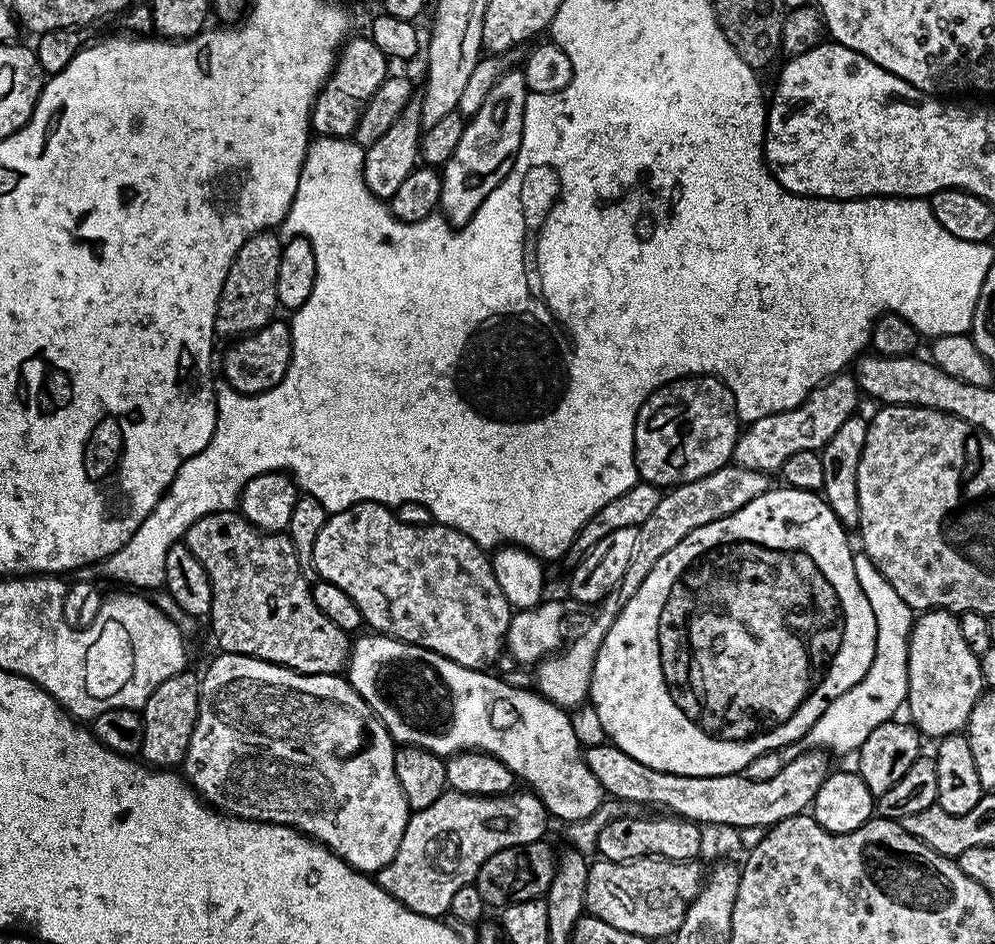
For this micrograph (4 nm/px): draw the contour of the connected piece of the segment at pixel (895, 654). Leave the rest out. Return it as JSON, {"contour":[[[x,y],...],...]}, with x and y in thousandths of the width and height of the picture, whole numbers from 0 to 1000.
{"contour":[[[866,583],[858,587],[858,604],[863,621],[878,646],[881,672],[878,701],[864,722],[834,744],[825,761],[808,779],[821,790],[827,790],[829,796],[837,794],[840,799],[863,796],[878,772],[897,762],[904,750],[906,753],[913,737],[913,676],[917,669],[919,646],[899,628]]]}

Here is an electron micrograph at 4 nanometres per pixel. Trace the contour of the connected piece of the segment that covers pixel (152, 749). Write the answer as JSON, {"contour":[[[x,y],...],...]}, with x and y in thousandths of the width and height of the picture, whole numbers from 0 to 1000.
{"contour":[[[186,710],[167,718],[155,735],[145,745],[143,757],[143,790],[139,798],[146,810],[158,816],[173,816],[184,810],[185,800],[195,778],[195,765],[199,761],[199,739],[201,738],[201,716]]]}

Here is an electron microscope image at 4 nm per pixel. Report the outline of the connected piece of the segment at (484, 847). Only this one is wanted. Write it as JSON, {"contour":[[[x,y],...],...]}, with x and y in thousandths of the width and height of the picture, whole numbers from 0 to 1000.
{"contour":[[[448,837],[442,842],[440,850],[428,854],[428,858],[420,858],[411,863],[410,874],[404,883],[404,892],[400,892],[396,909],[387,919],[377,925],[378,936],[416,968],[445,971],[450,966],[457,945],[477,933],[481,919],[494,905],[509,900],[510,897],[525,897],[537,893],[547,886],[547,852],[538,839],[528,838],[516,837],[506,843],[473,843]]]}

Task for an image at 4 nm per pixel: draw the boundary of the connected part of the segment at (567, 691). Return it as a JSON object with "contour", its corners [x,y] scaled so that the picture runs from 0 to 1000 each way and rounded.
{"contour":[[[614,630],[609,637],[610,643],[615,645],[610,648],[607,642],[598,645],[599,654],[587,665],[584,674],[579,674],[570,679],[569,685],[552,695],[550,699],[544,699],[539,712],[539,725],[543,736],[548,737],[553,744],[557,744],[561,749],[568,752],[579,752],[592,740],[591,732],[595,721],[595,711],[597,701],[601,697],[601,689],[607,683],[609,672],[613,667],[617,655],[626,646],[627,639],[619,630]]]}

